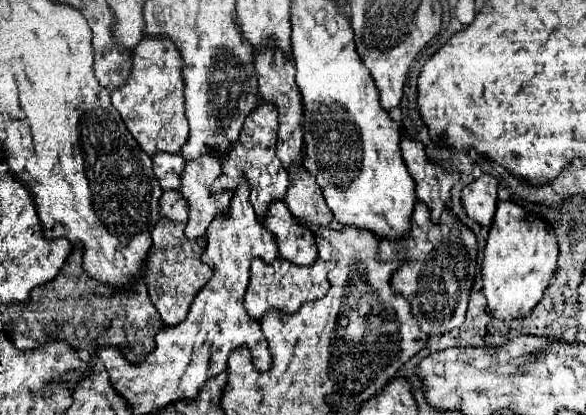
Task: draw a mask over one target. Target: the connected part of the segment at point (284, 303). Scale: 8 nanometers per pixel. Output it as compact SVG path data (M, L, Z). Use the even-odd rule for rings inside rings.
M261 259L251 261L251 279L245 293L245 309L255 319L261 321L261 317L267 311L281 311L281 313L295 313L303 305L303 301L317 301L323 299L329 291L327 281L327 263L323 259L317 259L311 267L297 267L295 263L275 259L271 265L265 265Z

